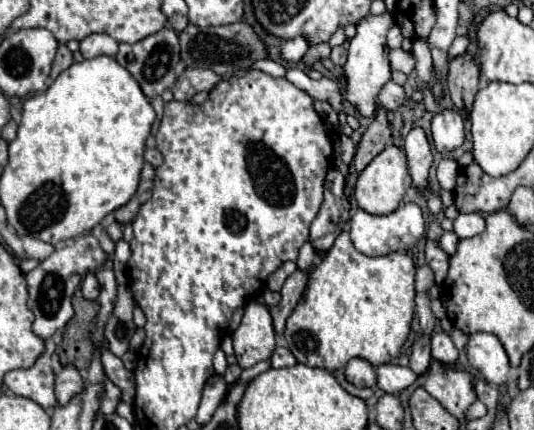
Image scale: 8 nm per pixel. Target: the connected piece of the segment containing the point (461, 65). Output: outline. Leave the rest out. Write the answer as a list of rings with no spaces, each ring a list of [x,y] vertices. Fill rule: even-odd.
[[[459,55],[449,63],[447,87],[455,107],[467,107],[465,97],[475,95],[479,83],[479,67],[471,55]]]

